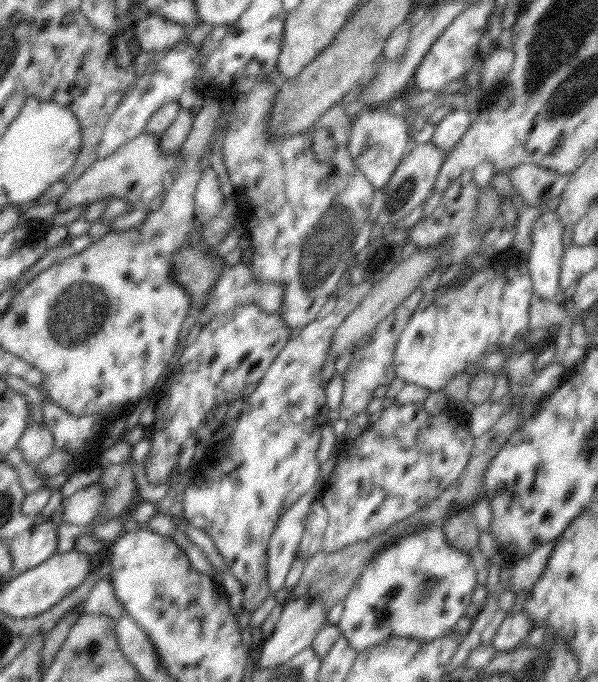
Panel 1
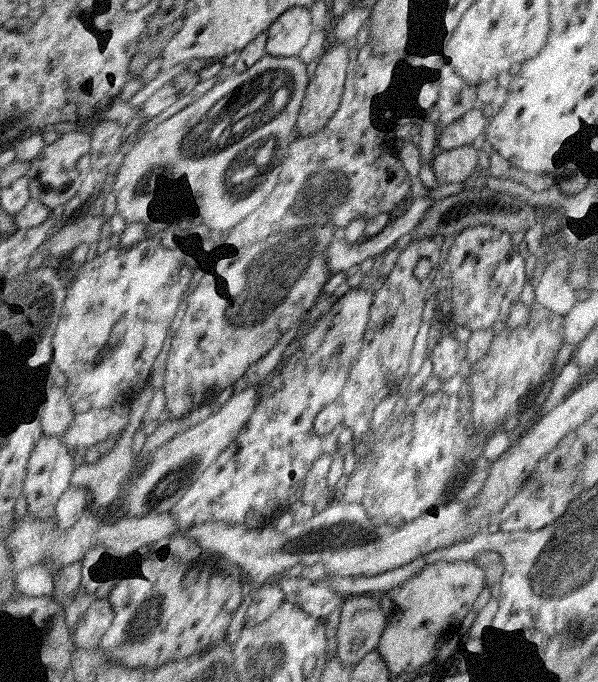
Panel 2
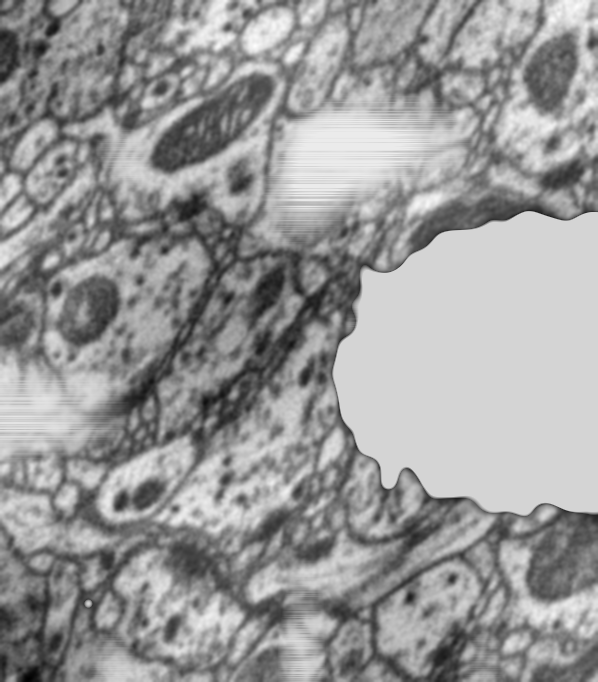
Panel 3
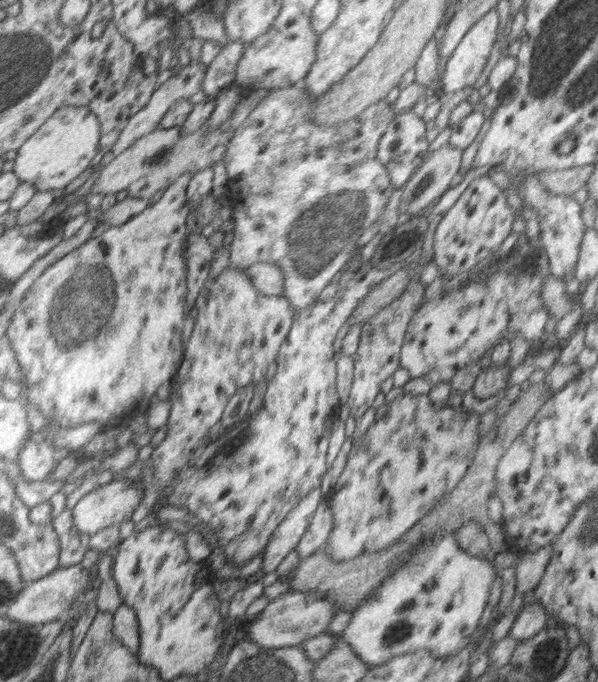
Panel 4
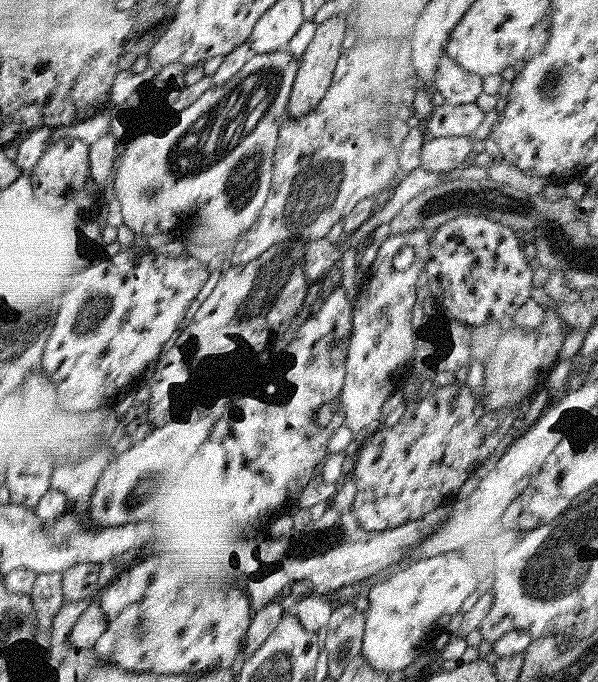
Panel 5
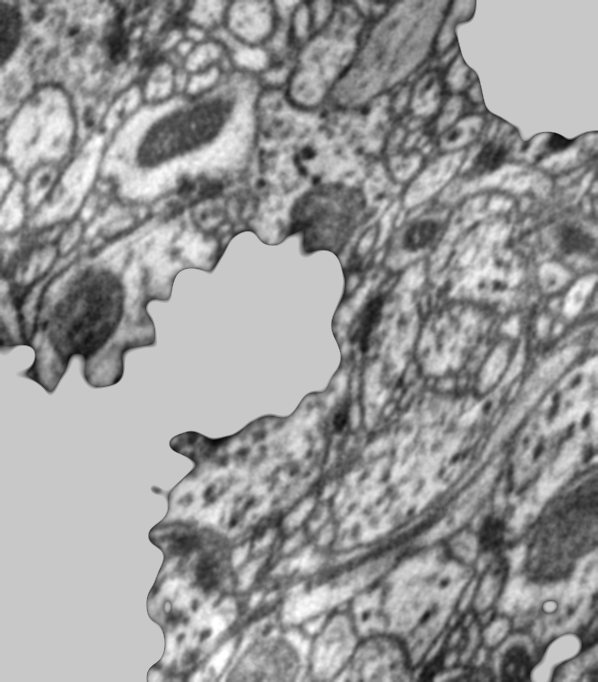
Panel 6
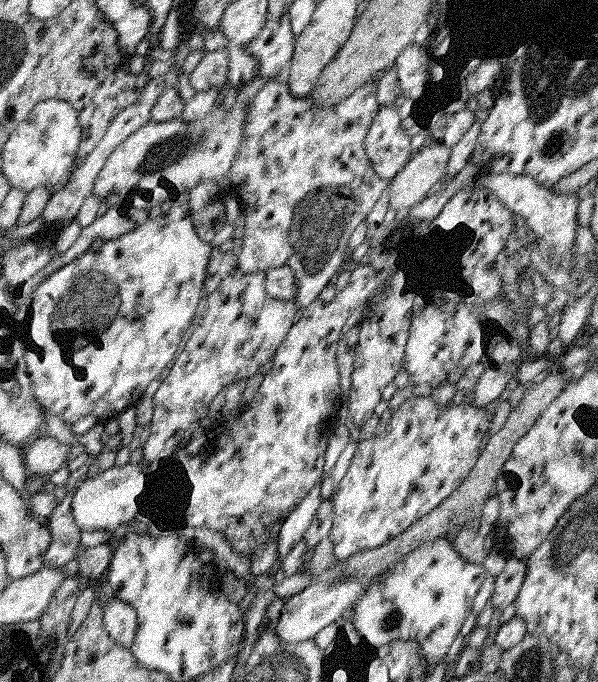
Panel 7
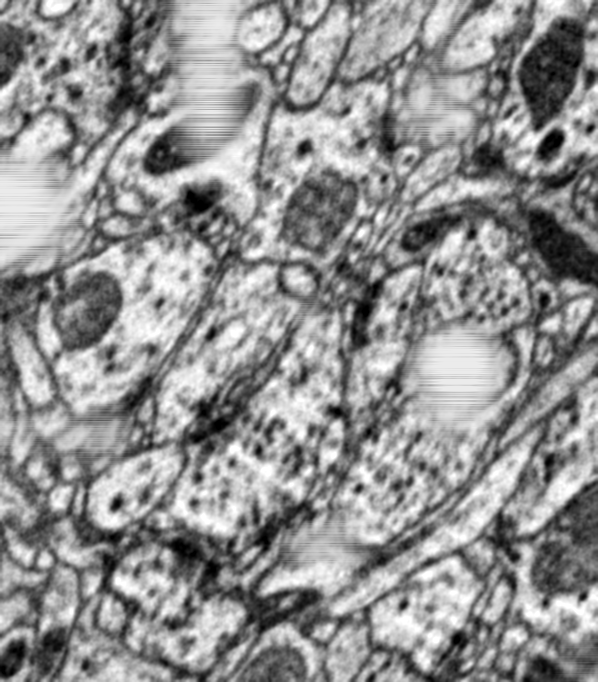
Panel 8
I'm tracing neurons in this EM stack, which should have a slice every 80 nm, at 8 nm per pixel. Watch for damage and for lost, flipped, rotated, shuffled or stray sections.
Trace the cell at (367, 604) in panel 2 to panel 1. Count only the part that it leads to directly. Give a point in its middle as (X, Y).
(335, 667)

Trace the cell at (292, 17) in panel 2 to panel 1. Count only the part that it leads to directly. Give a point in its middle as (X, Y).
(221, 2)

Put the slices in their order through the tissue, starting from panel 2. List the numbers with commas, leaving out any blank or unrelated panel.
2, 5, 3, 8, 6, 7, 4, 1

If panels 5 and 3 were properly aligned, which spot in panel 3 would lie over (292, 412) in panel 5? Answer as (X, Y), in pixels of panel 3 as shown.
(291, 425)

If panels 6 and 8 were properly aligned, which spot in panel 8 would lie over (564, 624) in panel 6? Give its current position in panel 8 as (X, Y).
(582, 626)

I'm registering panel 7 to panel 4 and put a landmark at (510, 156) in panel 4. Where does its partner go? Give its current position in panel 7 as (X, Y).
(503, 157)

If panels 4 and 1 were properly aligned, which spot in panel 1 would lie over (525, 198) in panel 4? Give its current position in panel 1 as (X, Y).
(509, 204)

